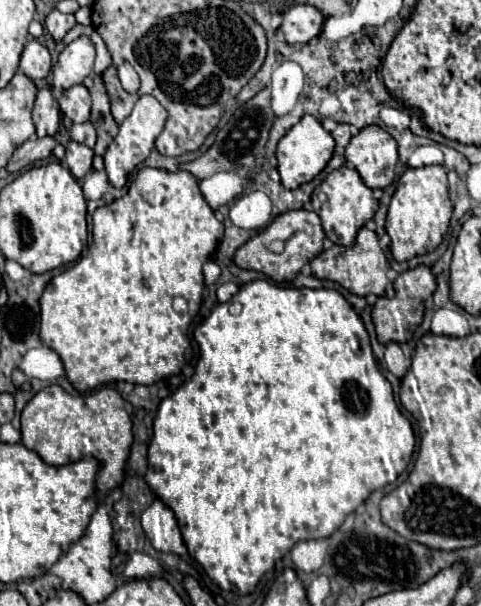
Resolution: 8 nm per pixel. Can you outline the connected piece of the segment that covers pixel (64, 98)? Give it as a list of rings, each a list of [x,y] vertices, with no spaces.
[[[74,85],[58,97],[58,105],[60,105],[62,113],[66,117],[70,117],[74,123],[84,123],[90,117],[92,97],[84,85]]]

